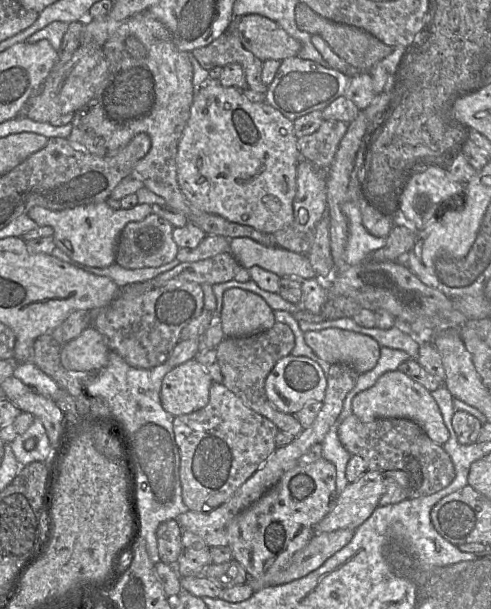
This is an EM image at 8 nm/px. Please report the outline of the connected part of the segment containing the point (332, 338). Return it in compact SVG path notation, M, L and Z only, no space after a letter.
M326 328L304 332L306 344L327 363L342 363L352 367L359 375L372 370L380 357L381 346L367 335L339 328Z

